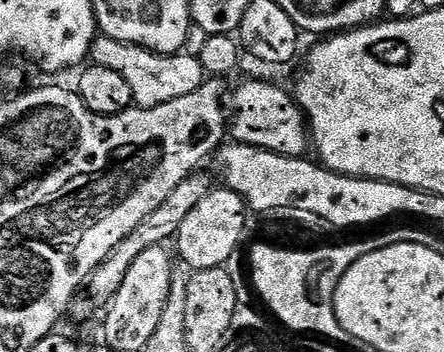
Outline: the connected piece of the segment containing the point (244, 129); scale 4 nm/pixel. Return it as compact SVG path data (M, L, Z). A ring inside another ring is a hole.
M246 81L235 89L233 86L228 105L232 110L232 116L228 121L228 133L237 144L251 145L285 157L307 156L306 148L309 150L312 145L310 127L291 90L289 93L270 81Z

